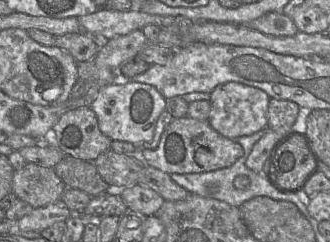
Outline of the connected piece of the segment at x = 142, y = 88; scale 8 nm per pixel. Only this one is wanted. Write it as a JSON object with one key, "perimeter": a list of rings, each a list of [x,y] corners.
{"perimeter":[[[121,74],[115,81],[103,87],[90,108],[95,112],[100,131],[112,141],[123,141],[132,144],[145,144],[152,141],[157,120],[166,110],[166,99],[152,85],[123,81]]]}

